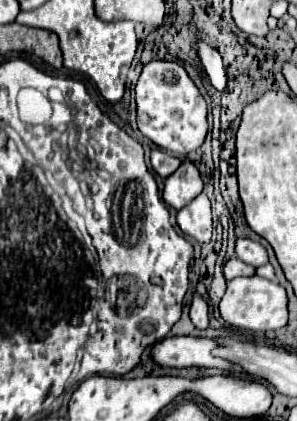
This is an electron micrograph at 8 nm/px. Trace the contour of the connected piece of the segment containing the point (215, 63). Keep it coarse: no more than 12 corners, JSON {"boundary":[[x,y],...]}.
{"boundary":[[198,43],[204,71],[214,89],[224,91],[228,75],[220,53]]}

